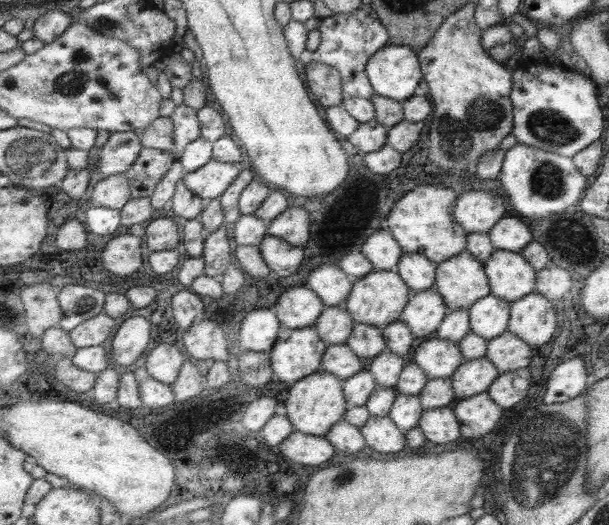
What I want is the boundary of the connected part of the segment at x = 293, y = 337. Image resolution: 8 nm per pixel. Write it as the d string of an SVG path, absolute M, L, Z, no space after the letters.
M312 325L290 329L280 326L277 338L269 351L269 361L275 379L288 386L320 369L326 343Z

